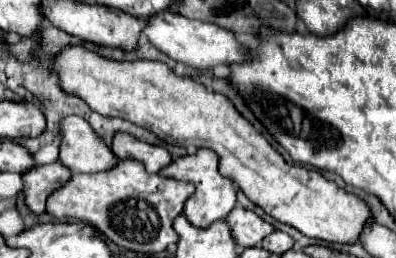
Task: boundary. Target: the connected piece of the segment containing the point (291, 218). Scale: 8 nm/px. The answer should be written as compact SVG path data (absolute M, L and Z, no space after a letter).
M69 46L59 56L53 56L53 64L63 90L83 98L91 110L103 116L129 120L151 130L167 144L183 148L205 146L215 150L223 176L237 182L245 196L269 216L297 228L309 238L325 242L357 242L365 220L371 216L361 198L341 190L335 182L325 180L317 170L287 164L267 138L241 116L227 96L207 90L193 78L177 76L161 62L115 62L89 52L83 46Z

